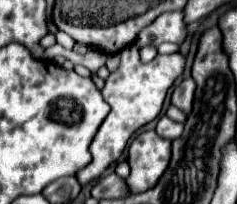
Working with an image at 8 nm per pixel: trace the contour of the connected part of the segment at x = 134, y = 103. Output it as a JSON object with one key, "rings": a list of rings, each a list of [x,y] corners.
{"rings":[[[134,45],[120,51],[120,57],[122,59],[120,59],[118,69],[108,75],[108,79],[104,83],[104,89],[102,89],[102,97],[110,105],[110,113],[104,119],[104,123],[100,125],[100,129],[98,129],[98,133],[96,133],[92,145],[90,145],[92,161],[76,173],[76,177],[82,185],[98,179],[112,163],[116,163],[118,157],[122,155],[128,139],[140,127],[144,127],[146,123],[154,121],[160,115],[168,89],[184,73],[184,65],[186,65],[184,55],[180,55],[180,53],[156,55],[150,63],[142,63],[140,55],[138,55],[138,49]]]}

